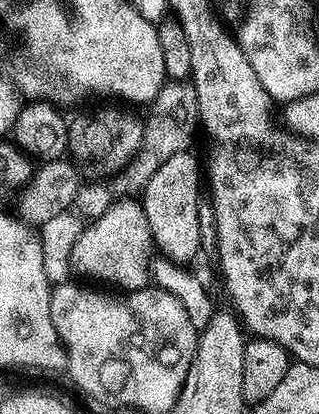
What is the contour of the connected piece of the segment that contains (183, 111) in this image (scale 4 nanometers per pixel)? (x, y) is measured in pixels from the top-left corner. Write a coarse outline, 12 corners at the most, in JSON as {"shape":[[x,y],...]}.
{"shape":[[167,81],[148,104],[137,155],[108,180],[114,200],[194,145],[195,89]]}

